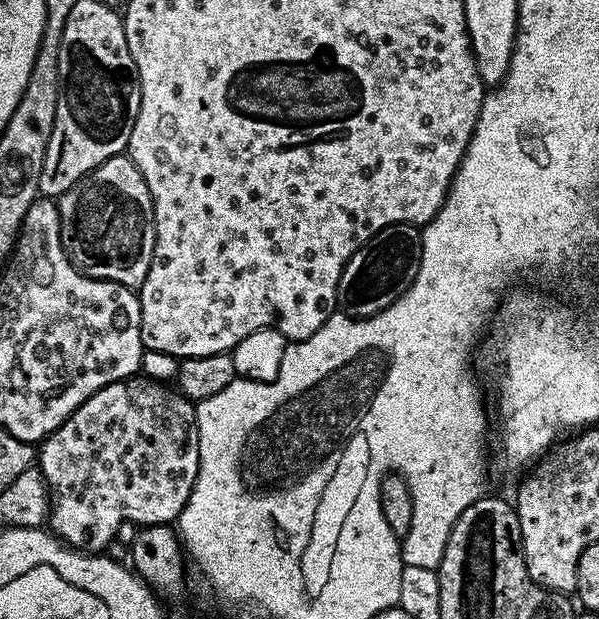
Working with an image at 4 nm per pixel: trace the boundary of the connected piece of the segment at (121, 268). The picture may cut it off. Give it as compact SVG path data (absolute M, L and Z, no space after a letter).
M131 157L106 159L106 163L94 167L94 171L65 191L58 204L62 247L73 267L87 277L139 290L150 271L156 224L150 187L146 187L146 179L142 179L142 171L138 171Z

